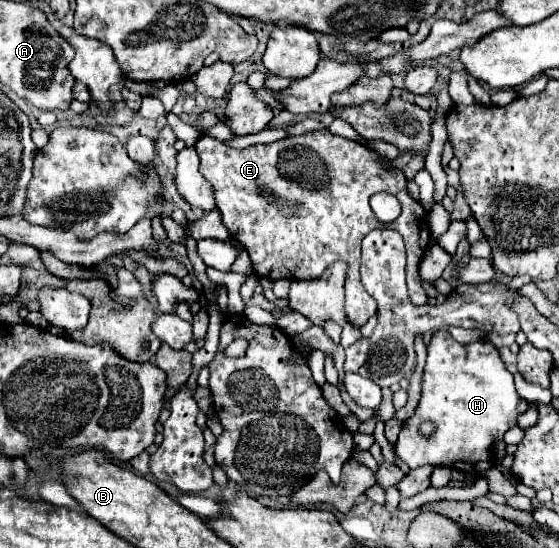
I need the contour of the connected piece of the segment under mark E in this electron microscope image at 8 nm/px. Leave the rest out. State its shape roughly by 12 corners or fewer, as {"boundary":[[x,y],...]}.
{"boundary":[[329,130],[243,150],[201,134],[199,172],[259,278],[359,280],[369,198],[393,194],[413,304],[429,214],[367,146]]}

